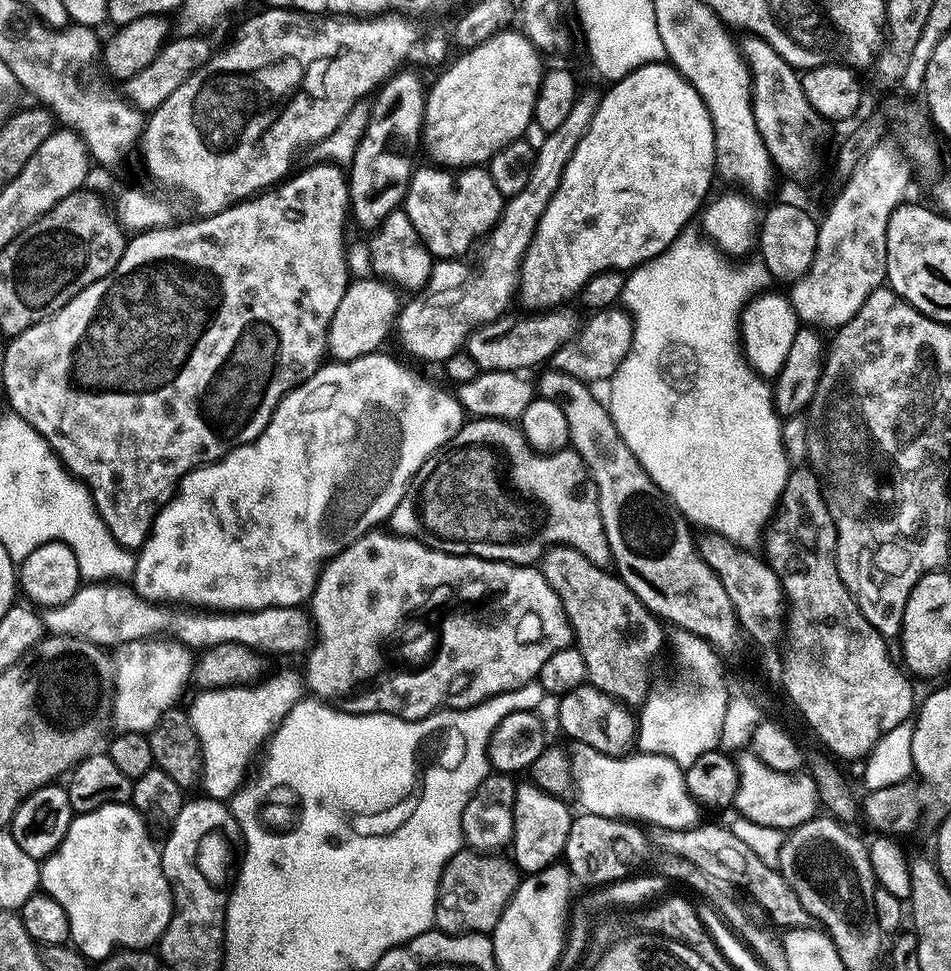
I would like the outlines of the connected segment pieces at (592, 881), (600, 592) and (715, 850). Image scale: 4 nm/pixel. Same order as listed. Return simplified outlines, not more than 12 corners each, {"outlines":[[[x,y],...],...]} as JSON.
{"outlines":[[[584,812],[562,857],[599,889],[654,852],[639,823]],[[565,544],[538,564],[586,661],[625,706],[650,693],[661,621]],[[731,827],[658,828],[661,853],[741,884],[781,929],[809,927],[786,878]]]}

